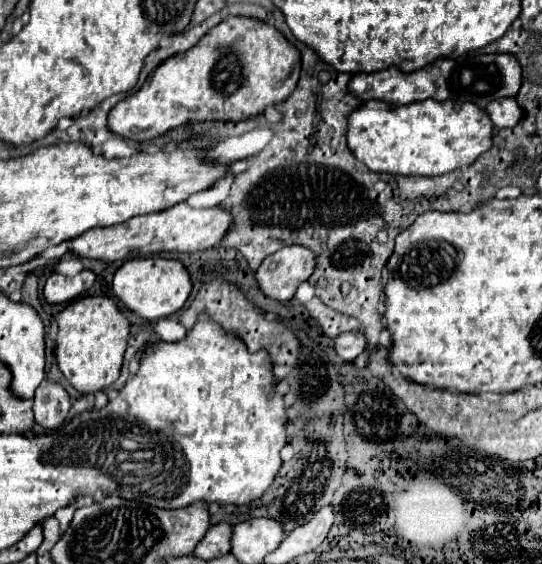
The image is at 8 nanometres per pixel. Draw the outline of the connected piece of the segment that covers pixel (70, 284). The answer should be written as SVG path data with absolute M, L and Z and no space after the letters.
M82 269L74 277L52 273L46 279L46 285L44 285L44 297L46 297L48 303L66 303L66 301L72 301L78 295L82 295L86 289L90 289L94 279L96 279L96 275L90 269Z

